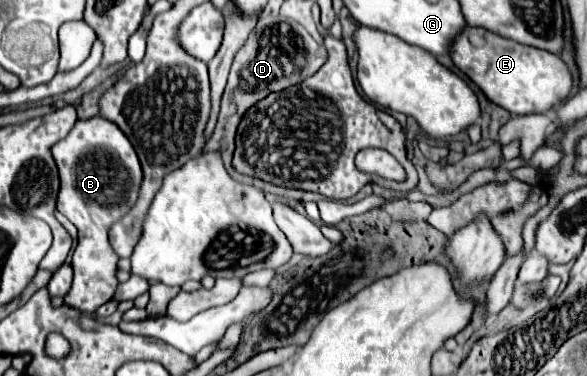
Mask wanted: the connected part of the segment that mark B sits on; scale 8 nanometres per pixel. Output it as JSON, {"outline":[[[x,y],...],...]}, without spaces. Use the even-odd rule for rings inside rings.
{"outline":[[[92,116],[74,124],[70,134],[50,148],[58,172],[60,192],[56,208],[78,228],[78,244],[72,254],[74,282],[64,296],[64,304],[80,312],[94,314],[102,304],[112,300],[118,286],[118,256],[110,248],[108,230],[124,218],[138,200],[142,184],[142,168],[134,146],[124,132],[102,116]]]}

